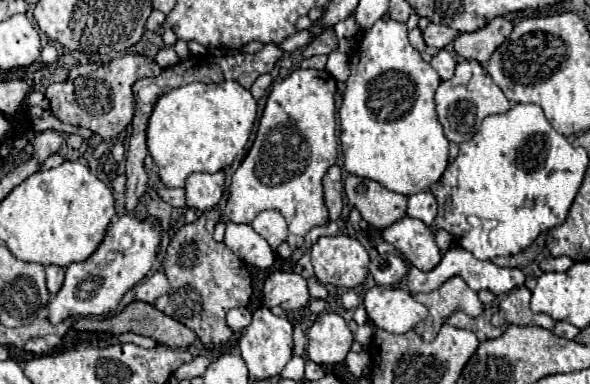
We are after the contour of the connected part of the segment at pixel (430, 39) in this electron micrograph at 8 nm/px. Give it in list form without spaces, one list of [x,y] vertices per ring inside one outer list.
[[[430,23],[426,29],[424,29],[424,41],[426,45],[434,45],[438,49],[444,49],[448,43],[454,41],[454,37],[458,35],[458,31],[450,29],[448,25],[434,25]]]

